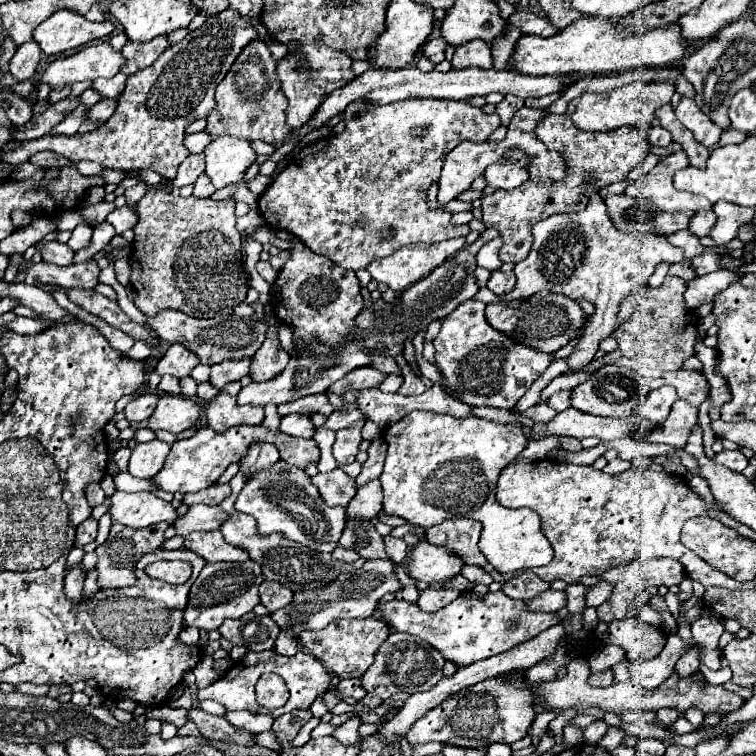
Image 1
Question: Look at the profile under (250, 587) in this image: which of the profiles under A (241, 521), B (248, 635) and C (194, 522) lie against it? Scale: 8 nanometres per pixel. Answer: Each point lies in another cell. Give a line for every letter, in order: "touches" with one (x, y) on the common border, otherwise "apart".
A: touches (260, 567)
B: touches (233, 618)
C: apart

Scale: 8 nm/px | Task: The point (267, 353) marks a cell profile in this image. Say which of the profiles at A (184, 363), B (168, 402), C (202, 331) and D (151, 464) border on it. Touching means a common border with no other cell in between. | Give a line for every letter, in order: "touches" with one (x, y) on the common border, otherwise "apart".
A: apart
B: apart
C: touches (259, 347)
D: apart

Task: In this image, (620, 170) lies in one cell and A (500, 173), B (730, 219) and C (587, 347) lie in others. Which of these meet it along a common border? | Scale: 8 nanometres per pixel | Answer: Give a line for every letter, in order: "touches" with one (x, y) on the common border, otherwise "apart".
A: touches (512, 188)
B: apart
C: touches (550, 216)

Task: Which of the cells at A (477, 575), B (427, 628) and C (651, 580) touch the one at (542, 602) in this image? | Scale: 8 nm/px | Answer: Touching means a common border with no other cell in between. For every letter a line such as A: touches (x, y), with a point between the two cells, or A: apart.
A: apart
B: touches (535, 611)
C: apart

